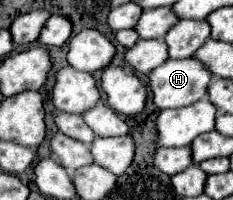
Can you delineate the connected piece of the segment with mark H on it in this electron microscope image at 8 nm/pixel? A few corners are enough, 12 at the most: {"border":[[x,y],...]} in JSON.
{"border":[[194,57],[166,59],[148,75],[158,109],[206,95],[212,75]]}

